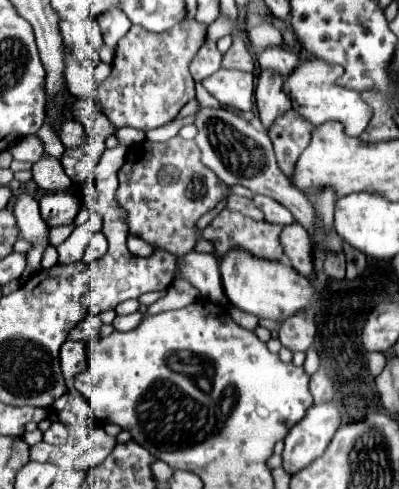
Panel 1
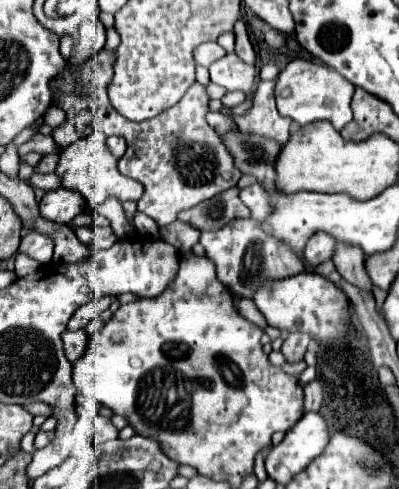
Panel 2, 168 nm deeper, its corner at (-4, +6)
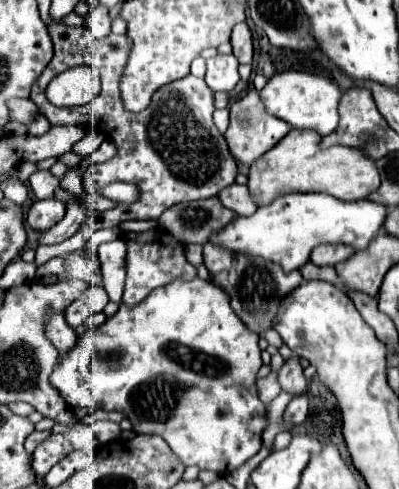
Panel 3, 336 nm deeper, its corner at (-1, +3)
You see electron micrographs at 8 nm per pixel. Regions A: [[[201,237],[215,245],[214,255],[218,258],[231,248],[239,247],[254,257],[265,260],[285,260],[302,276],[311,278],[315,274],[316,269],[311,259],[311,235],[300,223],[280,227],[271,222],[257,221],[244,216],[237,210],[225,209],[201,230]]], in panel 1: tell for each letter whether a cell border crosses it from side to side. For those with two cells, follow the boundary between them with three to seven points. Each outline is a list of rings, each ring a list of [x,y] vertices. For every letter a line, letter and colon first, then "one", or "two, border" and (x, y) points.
A: two, border (283, 227), (278, 237), (282, 249), (282, 258)

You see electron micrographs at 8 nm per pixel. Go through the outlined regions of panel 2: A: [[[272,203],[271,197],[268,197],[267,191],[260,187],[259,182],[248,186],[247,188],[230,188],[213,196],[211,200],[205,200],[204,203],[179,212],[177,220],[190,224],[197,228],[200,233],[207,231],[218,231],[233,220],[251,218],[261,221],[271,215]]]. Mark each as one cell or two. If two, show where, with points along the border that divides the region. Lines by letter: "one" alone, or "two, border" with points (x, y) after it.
A: two, border (239, 189), (238, 197), (251, 216)

